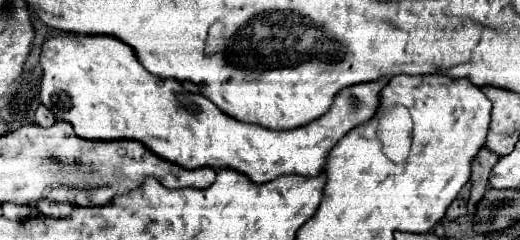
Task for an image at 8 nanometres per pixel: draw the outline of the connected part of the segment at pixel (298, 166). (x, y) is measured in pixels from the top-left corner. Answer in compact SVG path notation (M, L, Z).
M67 34L67 36L57 36L57 38L49 38L45 40L43 44L43 52L39 56L39 66L41 66L41 86L39 86L39 98L41 98L41 104L47 106L55 120L63 120L63 122L71 122L73 128L75 128L75 134L79 138L87 138L87 140L137 140L141 142L145 148L149 148L151 152L155 152L157 156L165 158L165 160L171 160L173 164L179 164L187 170L195 170L195 168L201 168L201 166L207 166L207 168L229 168L229 170L235 170L235 172L241 172L245 174L253 184L265 184L269 180L275 180L277 176L283 176L283 174L301 174L301 176L319 176L325 160L327 160L327 154L329 150L347 134L351 132L355 126L361 126L365 122L369 122L377 108L379 108L379 96L381 96L381 90L385 88L385 82L367 82L367 84L355 84L351 88L343 88L343 92L339 92L339 96L335 96L335 104L331 104L329 112L325 112L323 116L319 116L317 120L305 124L303 128L295 128L295 130L285 130L285 132L275 132L275 130L269 130L269 128L259 128L257 124L243 124L239 120L233 120L231 116L227 116L225 112L221 112L211 100L207 100L205 96L201 94L191 94L191 92L185 92L181 88L181 82L177 80L171 80L171 78L157 78L153 74L149 74L141 64L139 60L135 58L135 52L131 50L131 46L127 46L125 42L117 40L117 38L111 38L111 36L77 36L77 34Z

